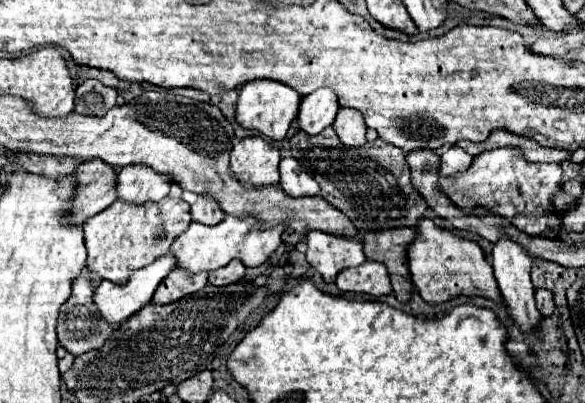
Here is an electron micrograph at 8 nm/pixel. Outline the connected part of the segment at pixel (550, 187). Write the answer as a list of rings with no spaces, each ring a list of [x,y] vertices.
[[[506,146],[482,152],[474,158],[472,166],[456,178],[442,178],[440,188],[456,206],[464,208],[464,212],[472,212],[474,206],[482,204],[490,212],[510,218],[518,230],[530,236],[548,236],[560,230],[560,210],[552,198],[562,190],[562,176],[564,170],[560,164],[528,162],[520,148]]]

